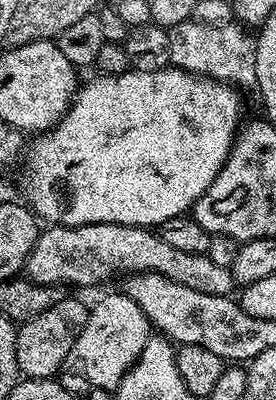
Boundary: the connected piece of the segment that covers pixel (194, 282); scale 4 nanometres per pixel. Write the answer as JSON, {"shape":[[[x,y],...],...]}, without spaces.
{"shape":[[[53,225],[45,227],[38,232],[37,242],[31,251],[31,255],[25,260],[24,276],[36,284],[63,285],[97,285],[108,277],[128,275],[133,273],[158,272],[181,283],[192,290],[200,291],[207,295],[228,296],[235,287],[232,272],[212,259],[212,256],[204,253],[185,252],[166,244],[161,238],[160,232],[149,227],[139,225]]]}

